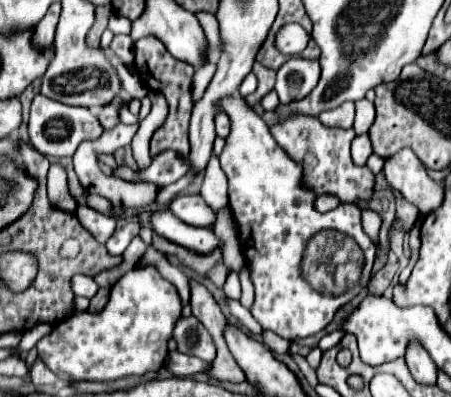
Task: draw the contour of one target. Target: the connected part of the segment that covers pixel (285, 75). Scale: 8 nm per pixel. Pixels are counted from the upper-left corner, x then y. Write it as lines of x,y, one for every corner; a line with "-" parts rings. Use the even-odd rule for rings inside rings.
293,57
283,67
277,69
275,91
281,101
303,99
319,81
319,61
307,61
301,57

